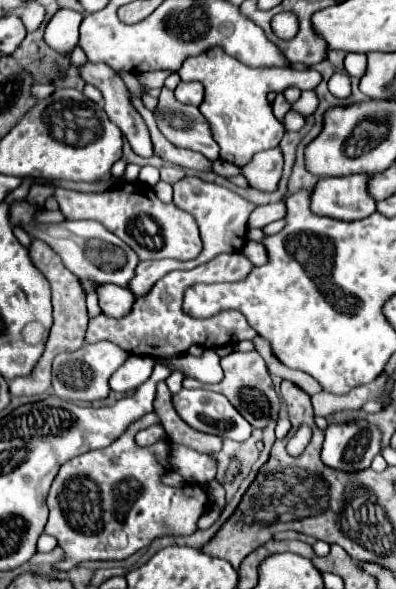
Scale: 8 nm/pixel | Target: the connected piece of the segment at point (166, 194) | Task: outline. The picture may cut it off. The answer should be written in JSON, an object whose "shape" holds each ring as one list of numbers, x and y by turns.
{"shape":[[158,181,158,185,156,185,156,195,158,195,160,201,164,201,164,203,172,203,172,195,174,195,172,185,166,183,166,181]]}

